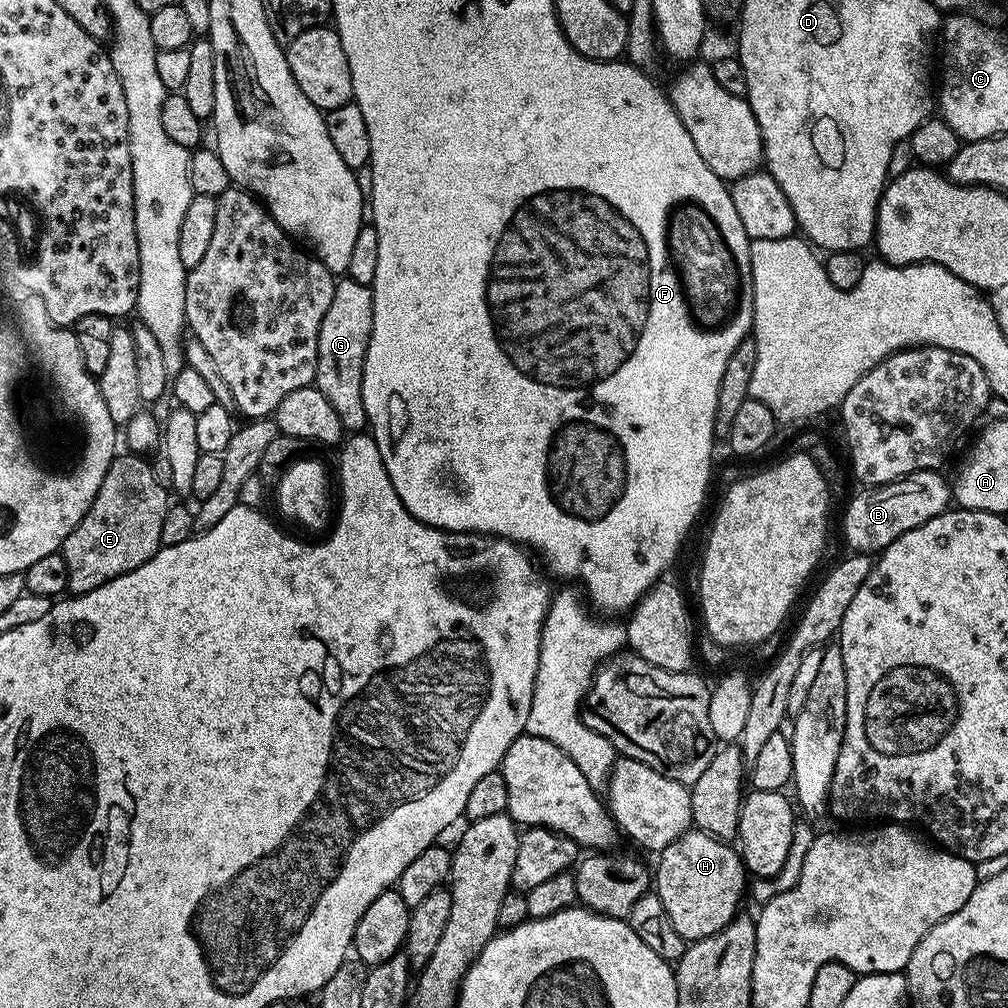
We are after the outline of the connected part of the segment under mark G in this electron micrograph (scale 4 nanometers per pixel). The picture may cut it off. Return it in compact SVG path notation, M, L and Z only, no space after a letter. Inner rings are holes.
M347 278L336 280L334 298L330 302L330 310L326 310L326 318L322 318L322 326L318 330L318 366L314 386L334 406L340 421L349 433L355 434L368 428L366 406L362 402L362 378L364 377L364 359L368 353L370 334L374 326L374 302L371 287L362 282L354 282Z

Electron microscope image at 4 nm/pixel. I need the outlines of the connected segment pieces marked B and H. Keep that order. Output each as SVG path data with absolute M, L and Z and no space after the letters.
M939 471L915 472L909 476L904 476L900 480L895 480L889 484L877 484L865 487L864 492L860 492L848 504L848 509L844 512L844 540L849 544L851 551L856 554L879 554L890 546L902 534L930 522L930 518L938 518L943 512L950 508L950 484L946 479L940 477Z
M689 830L659 853L660 865L654 868L654 895L666 906L674 930L686 942L718 934L741 911L740 899L746 896L744 861L731 843L715 840L710 834Z

